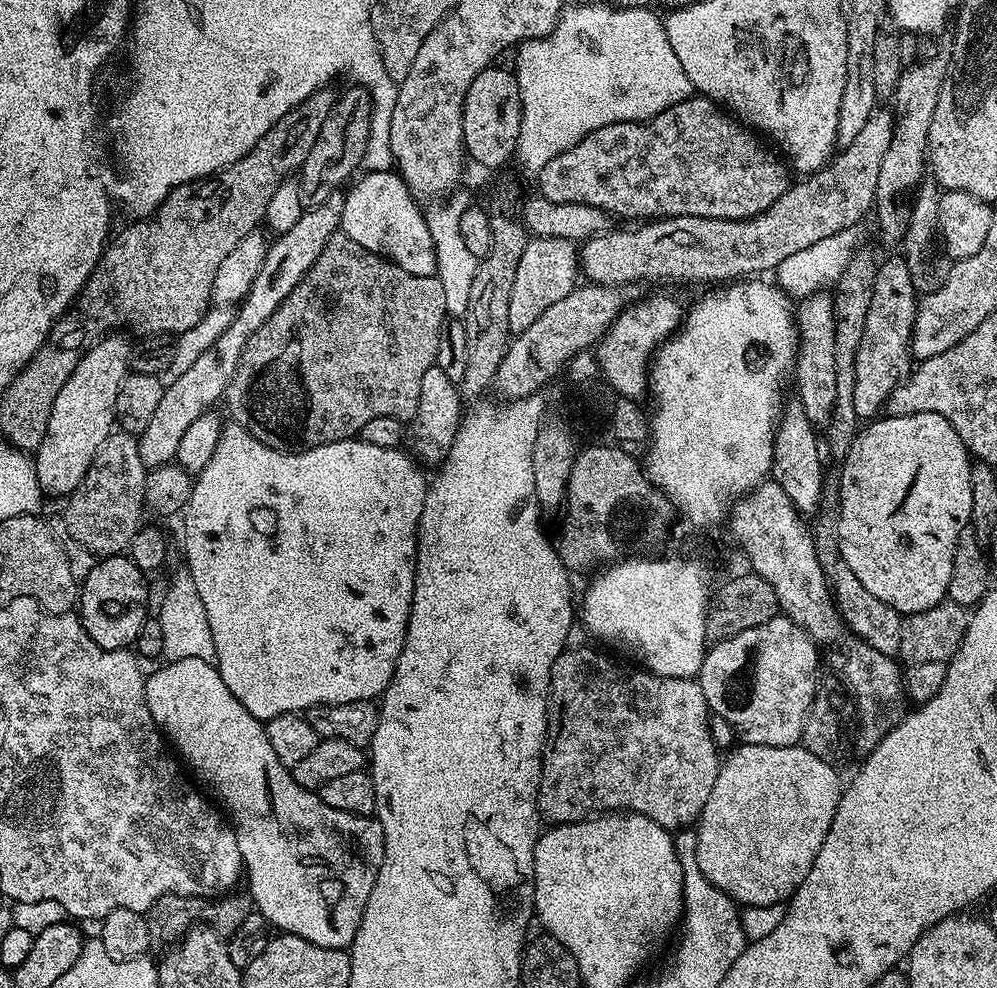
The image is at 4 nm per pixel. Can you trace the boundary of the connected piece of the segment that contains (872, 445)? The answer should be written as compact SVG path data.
M931 412L930 414L906 414L905 416L885 415L884 420L880 419L873 419L867 426L859 429L840 472L841 518L839 519L838 542L840 543L842 563L850 566L850 570L854 570L858 582L862 582L862 586L866 586L866 590L870 590L870 594L874 594L874 598L882 598L882 602L890 605L895 612L907 614L930 610L947 597L950 574L954 570L954 550L958 546L960 531L969 527L972 518L970 474L973 461L970 459L968 448L962 442L958 430L954 430L954 426L950 426L950 422L942 414Z

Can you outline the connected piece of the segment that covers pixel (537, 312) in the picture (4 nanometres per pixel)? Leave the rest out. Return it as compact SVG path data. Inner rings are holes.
M537 236L528 240L526 254L522 254L522 262L518 262L518 274L514 278L514 290L510 290L510 329L513 333L525 332L549 306L554 306L566 294L577 287L578 248L566 238L548 238Z

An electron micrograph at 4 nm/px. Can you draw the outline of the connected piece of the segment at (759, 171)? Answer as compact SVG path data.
M693 94L687 100L678 102L675 106L668 108L662 114L658 114L652 120L634 124L622 122L621 124L611 124L610 126L602 126L598 130L594 130L586 138L582 138L582 142L578 142L573 148L566 150L562 154L558 154L558 158L546 162L546 166L540 169L538 173L538 179L540 179L538 192L539 195L544 196L550 202L558 202L559 204L574 202L575 204L585 204L586 206L598 206L613 217L644 216L640 218L667 218L669 216L705 216L706 218L722 218L723 220L748 220L751 216L762 214L790 187L790 179L788 180L789 169L786 167L785 161L775 151L772 151L773 153L767 152L755 138L757 139L739 119L729 115L715 100L709 100L699 94Z

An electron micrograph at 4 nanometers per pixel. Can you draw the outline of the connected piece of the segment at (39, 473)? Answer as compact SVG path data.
M109 334L89 350L74 366L70 378L66 378L66 386L58 390L58 398L54 398L54 410L50 410L50 422L46 422L46 434L42 442L34 449L36 477L40 483L41 493L67 498L86 478L86 470L90 470L90 462L94 462L94 454L98 454L98 446L106 442L106 438L114 431L116 419L116 403L118 390L125 376L129 375L128 354L129 341L124 341L120 334Z

